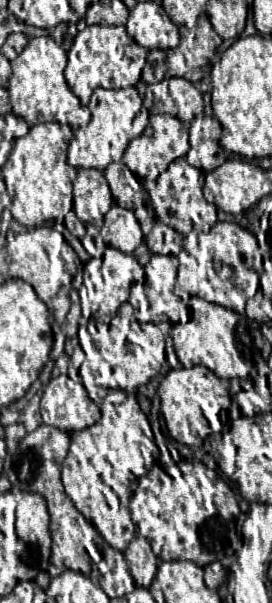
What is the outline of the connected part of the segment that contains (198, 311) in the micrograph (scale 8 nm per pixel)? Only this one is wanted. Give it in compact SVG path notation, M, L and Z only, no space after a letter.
M192 296L188 300L188 318L174 322L170 332L174 340L176 356L182 362L182 366L192 368L200 364L210 368L218 378L246 378L256 366L250 350L254 342L242 342L242 340L238 342L238 336L236 336L238 322L240 322L240 316L234 310L228 310L224 306Z

